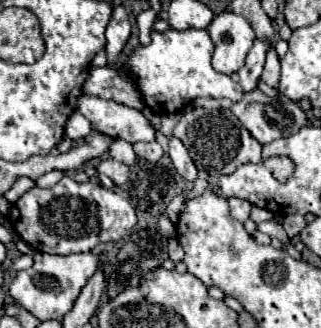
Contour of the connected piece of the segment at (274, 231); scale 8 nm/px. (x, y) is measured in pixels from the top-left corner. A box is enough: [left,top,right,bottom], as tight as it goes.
[257,218,289,244]

